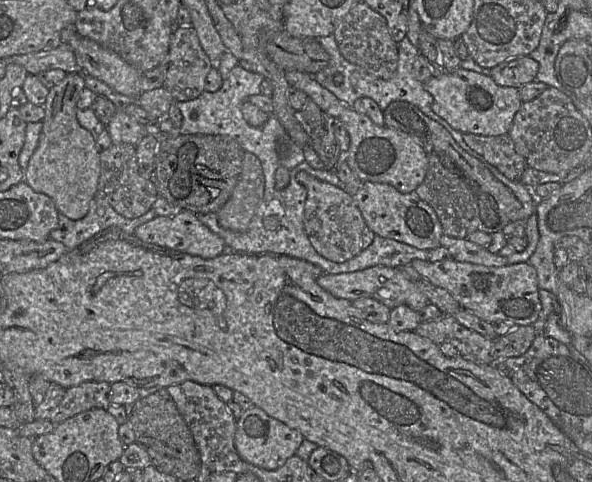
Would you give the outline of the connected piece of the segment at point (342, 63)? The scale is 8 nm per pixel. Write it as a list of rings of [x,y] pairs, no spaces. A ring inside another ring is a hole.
[[[334,35],[320,37],[317,39],[325,51],[330,56],[328,65],[315,74],[310,74],[324,88],[334,94],[339,100],[346,102],[352,107],[353,103],[361,98],[368,97],[373,99],[381,110],[384,110],[393,101],[406,101],[418,107],[425,115],[442,125],[455,139],[455,129],[453,129],[444,119],[439,117],[432,110],[433,97],[425,89],[424,83],[418,81],[414,75],[413,64],[416,57],[420,54],[419,48],[414,46],[408,38],[404,38],[398,43],[398,67],[395,75],[384,80],[376,78],[365,72],[363,68],[346,60],[341,54]],[[335,74],[343,75],[343,82],[336,85],[333,81]]]

